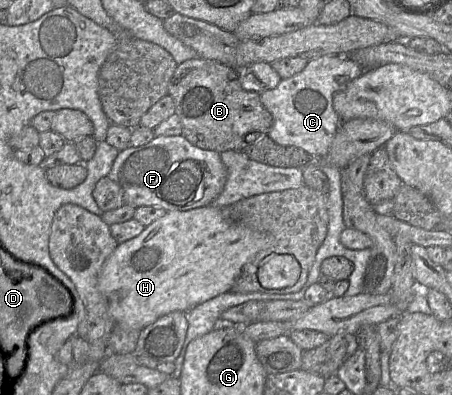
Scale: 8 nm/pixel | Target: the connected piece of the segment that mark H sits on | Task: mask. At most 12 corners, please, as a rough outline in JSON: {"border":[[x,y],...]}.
{"border":[[210,204],[117,245],[98,287],[143,329],[229,292],[271,237]]}

